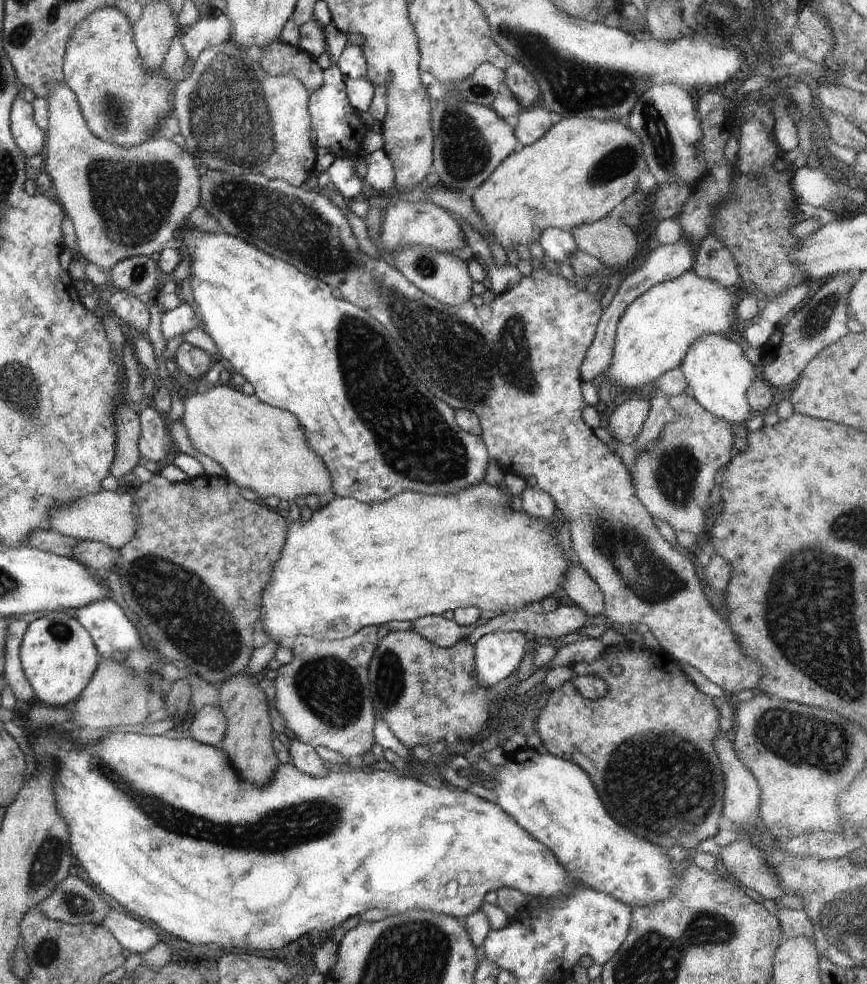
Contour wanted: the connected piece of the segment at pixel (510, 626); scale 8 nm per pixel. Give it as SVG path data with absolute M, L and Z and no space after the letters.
M560 605L556 610L547 613L534 613L527 609L500 613L486 623L473 626L466 637L474 644L479 638L488 633L504 631L520 631L535 636L540 641L549 638L566 636L580 630L586 624L586 613L576 605Z

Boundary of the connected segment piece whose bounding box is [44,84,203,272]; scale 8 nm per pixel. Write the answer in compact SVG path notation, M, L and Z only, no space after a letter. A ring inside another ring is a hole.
M66 84L58 85L46 98L49 125L46 132L46 173L53 182L55 199L76 229L79 256L108 272L120 261L162 250L201 201L201 175L198 161L185 149L168 139L150 137L136 146L120 146L98 138L88 128L76 95Z

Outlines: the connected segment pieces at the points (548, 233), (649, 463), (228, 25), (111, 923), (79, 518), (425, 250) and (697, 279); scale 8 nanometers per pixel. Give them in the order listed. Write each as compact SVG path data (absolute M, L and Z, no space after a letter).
M548 228L541 234L539 244L545 255L560 264L571 264L574 253L579 249L568 231Z
M684 392L667 401L679 417L675 421L666 423L656 442L648 450L636 456L636 464L631 473L632 482L636 496L652 516L666 520L675 532L683 530L702 534L702 531L709 527L710 491L714 488L716 471L729 463L735 452L733 438L735 428L728 421L704 410L690 392Z
M225 13L216 18L200 18L195 25L186 28L180 37L190 63L195 62L208 46L230 40L232 30L232 23Z
M110 906L101 924L114 935L121 947L132 954L142 955L161 941L158 933L151 927L132 918L129 913L118 912Z
M107 491L88 493L68 507L51 511L50 526L60 534L73 536L79 541L98 541L115 550L128 544L139 529L137 502L134 491Z
M412 245L401 251L390 253L396 260L394 265L418 290L449 307L459 307L474 294L473 279L469 276L468 262L455 259L449 252L435 251L431 247Z
M690 270L675 278L674 280L669 280L656 286L653 286L645 292L642 296L639 296L627 309L626 312L622 315L619 325L617 326L617 331L615 334L615 347L613 352L613 357L611 360L611 365L607 368L607 372L604 374L607 377L607 380L610 383L610 380L616 380L616 385L623 386L624 388L640 388L641 390L647 390L650 385L656 384L656 380L660 375L668 372L669 370L679 367L684 360L684 357L687 355L688 350L692 348L692 345L704 335L725 335L730 332L732 328L737 329L735 324L735 306L738 304L739 296L735 291L729 287L722 286L719 282L709 278L702 278L700 275L696 274L696 271Z

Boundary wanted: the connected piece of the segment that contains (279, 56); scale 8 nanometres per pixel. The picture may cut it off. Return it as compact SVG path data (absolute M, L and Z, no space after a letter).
M279 40L261 50L259 63L270 76L286 75L297 78L310 94L324 84L324 70L312 56L300 47Z

